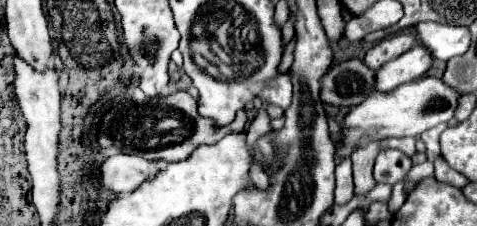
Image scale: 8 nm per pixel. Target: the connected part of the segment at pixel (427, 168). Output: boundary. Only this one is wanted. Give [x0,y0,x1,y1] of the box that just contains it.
[407,161,433,181]

